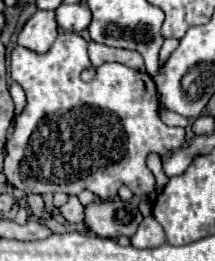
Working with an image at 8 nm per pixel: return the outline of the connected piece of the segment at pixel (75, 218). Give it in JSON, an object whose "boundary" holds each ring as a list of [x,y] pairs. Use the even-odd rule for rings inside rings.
{"boundary":[[[69,196],[69,202],[59,208],[59,212],[65,216],[67,222],[71,224],[81,224],[85,220],[85,208],[77,200],[77,196]]]}

